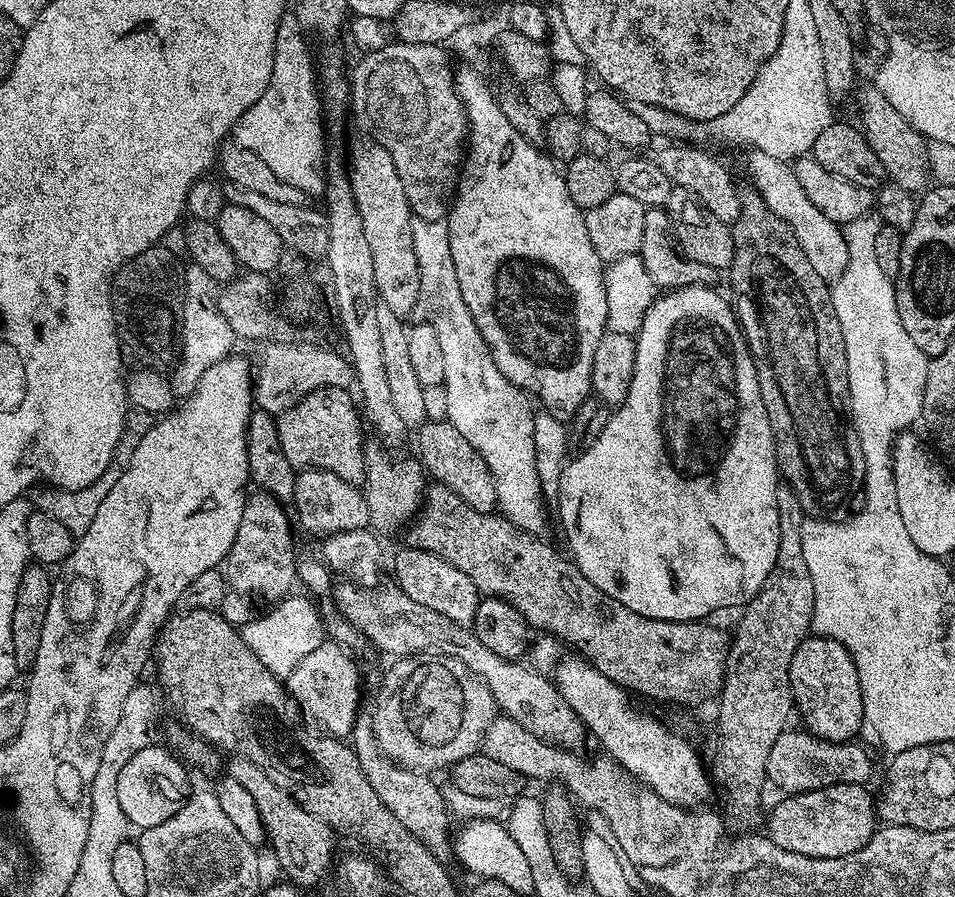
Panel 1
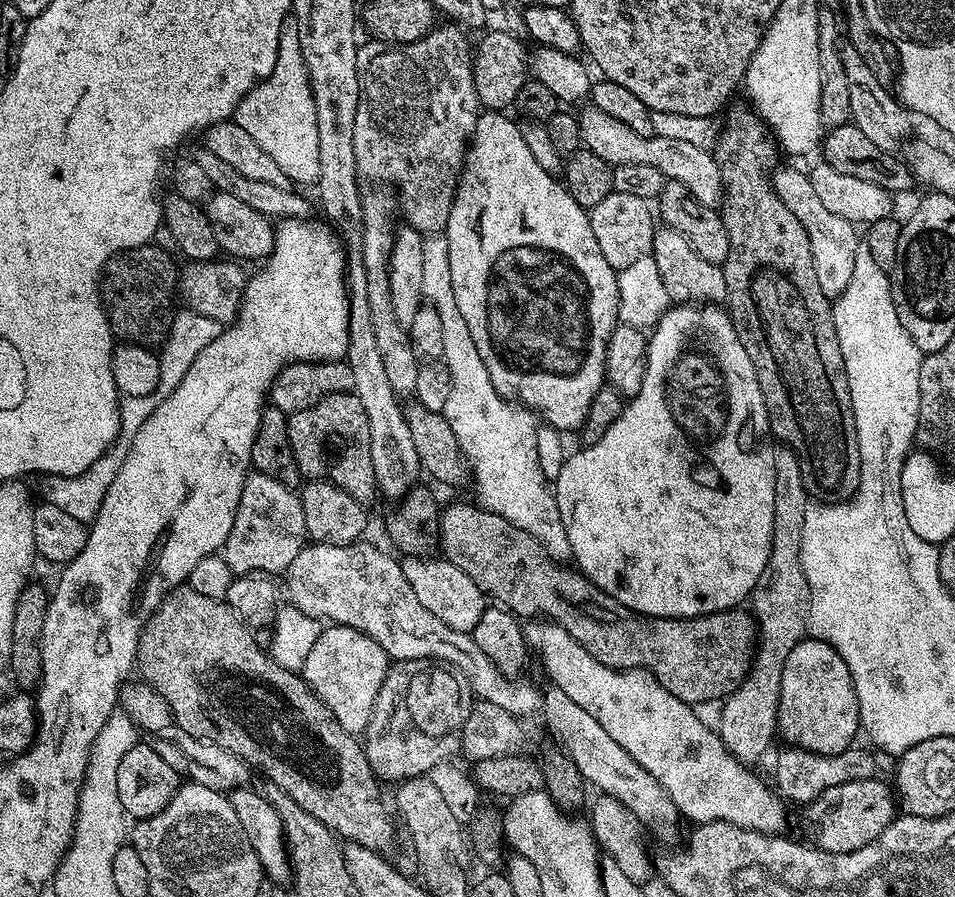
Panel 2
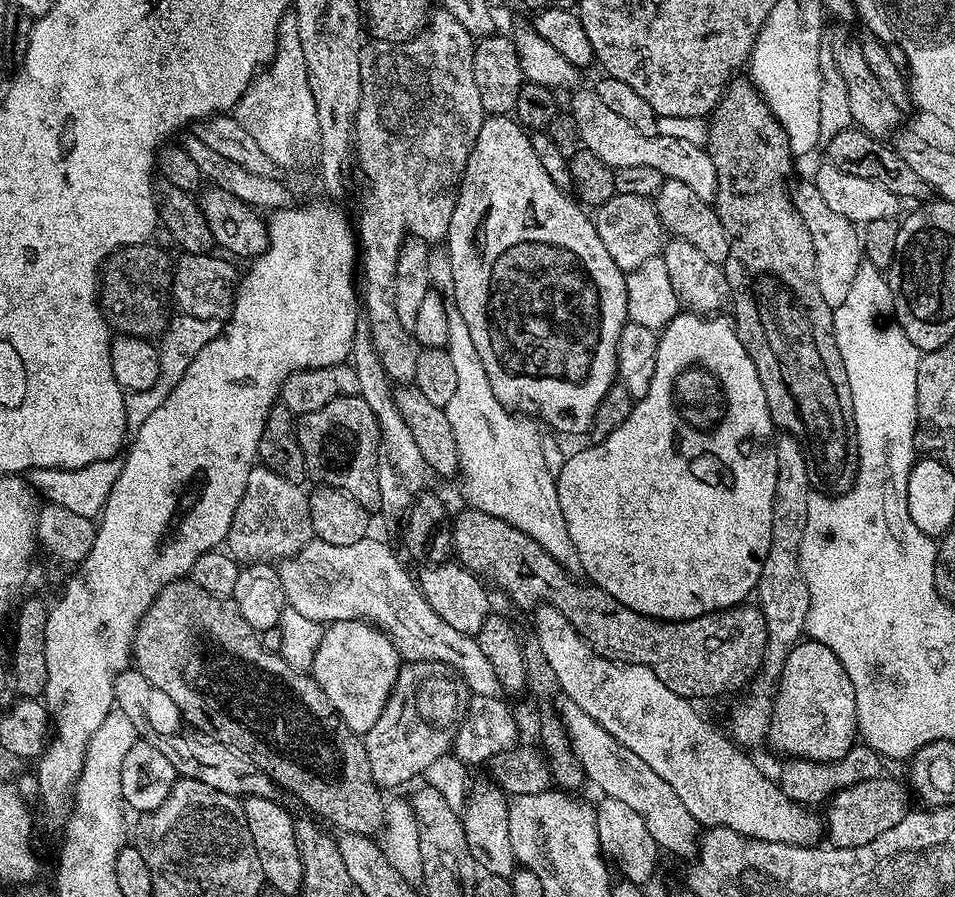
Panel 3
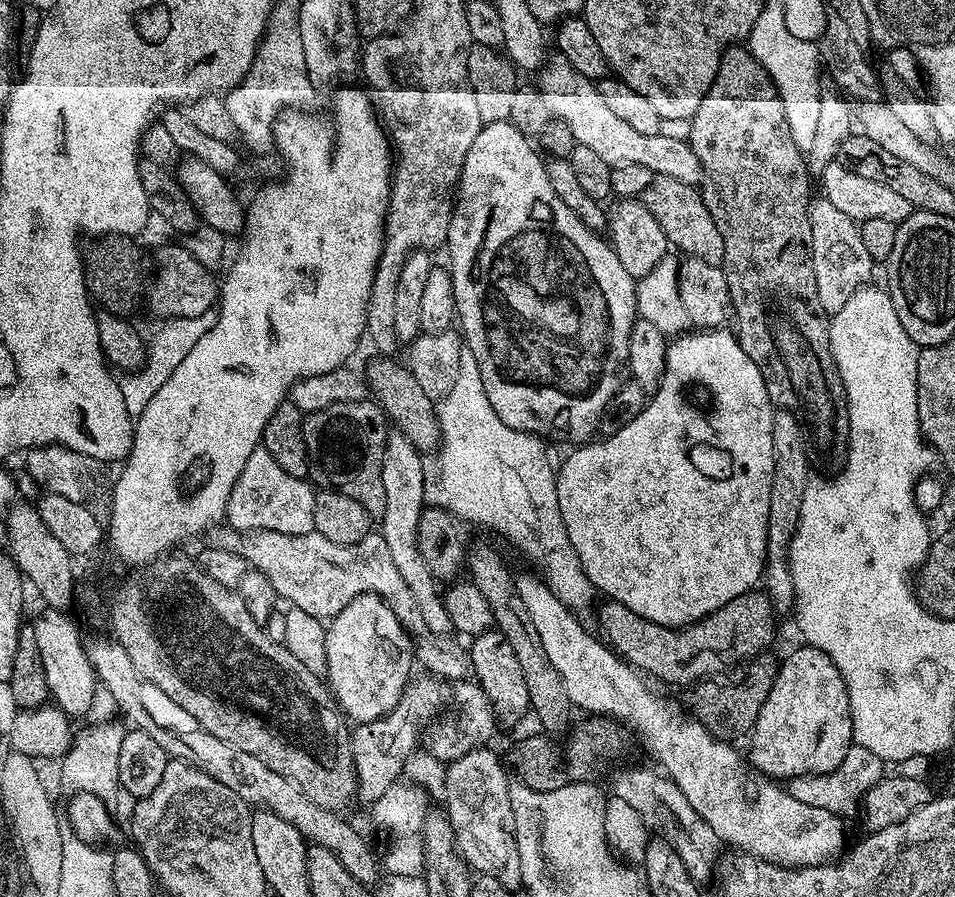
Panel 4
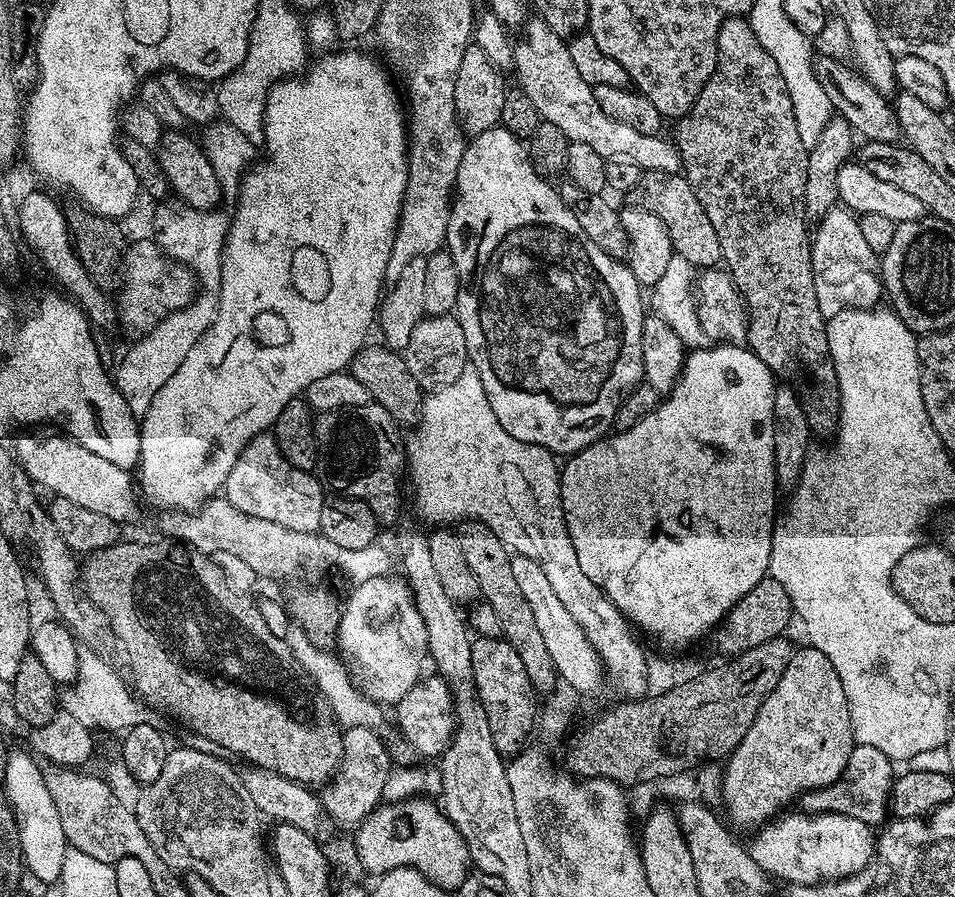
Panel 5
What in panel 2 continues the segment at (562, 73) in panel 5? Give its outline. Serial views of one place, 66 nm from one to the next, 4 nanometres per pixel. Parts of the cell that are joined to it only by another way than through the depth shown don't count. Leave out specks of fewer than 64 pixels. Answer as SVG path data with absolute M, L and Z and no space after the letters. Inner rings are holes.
M587 111L579 113L578 116L580 139L587 151L598 154L598 158L613 166L626 162L642 162L646 166L654 166L664 176L665 181L677 180L685 184L690 194L702 206L714 209L721 207L724 199L724 183L716 157L709 149L682 142L681 139L634 134L634 130L622 126L605 112Z

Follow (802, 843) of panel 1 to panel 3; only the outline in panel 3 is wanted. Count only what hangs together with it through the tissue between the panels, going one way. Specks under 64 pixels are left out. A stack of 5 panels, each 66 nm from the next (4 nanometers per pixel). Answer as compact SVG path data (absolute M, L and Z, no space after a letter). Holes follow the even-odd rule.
M881 774L874 780L863 780L854 786L834 793L827 801L828 820L826 816L826 836L833 848L853 848L866 846L866 842L874 842L878 834L886 834L890 826L898 826L902 818L908 815L910 792L903 783L891 780L887 774Z

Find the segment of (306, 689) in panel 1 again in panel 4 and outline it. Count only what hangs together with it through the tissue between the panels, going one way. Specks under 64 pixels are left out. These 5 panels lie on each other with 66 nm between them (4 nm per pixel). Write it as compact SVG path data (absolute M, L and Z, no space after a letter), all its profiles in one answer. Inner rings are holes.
M364 593L359 595L358 598L354 598L354 601L347 604L346 607L339 612L338 615L334 616L327 625L326 628L326 664L325 664L325 675L326 682L329 686L329 689L335 698L337 705L343 710L344 714L353 722L353 723L368 723L370 721L378 720L385 714L389 713L390 710L398 704L398 698L401 697L402 690L408 684L412 676L412 670L410 670L412 664L414 665L414 652L413 646L414 642L411 638L411 635L405 631L403 626L400 624L400 620L393 610L388 606L387 603L380 596L374 595L372 593Z

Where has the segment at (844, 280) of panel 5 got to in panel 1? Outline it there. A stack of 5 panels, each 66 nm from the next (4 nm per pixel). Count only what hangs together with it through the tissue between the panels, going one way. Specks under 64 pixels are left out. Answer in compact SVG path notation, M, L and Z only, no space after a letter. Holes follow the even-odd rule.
M757 150L749 151L748 172L752 175L751 187L764 199L766 206L774 214L778 214L794 230L794 238L798 238L798 246L802 246L802 254L810 261L810 266L818 273L818 278L834 282L846 268L848 251L843 227L835 224L814 202L810 202L806 190L802 190L802 182L798 182L795 167L791 163L772 158L769 154Z

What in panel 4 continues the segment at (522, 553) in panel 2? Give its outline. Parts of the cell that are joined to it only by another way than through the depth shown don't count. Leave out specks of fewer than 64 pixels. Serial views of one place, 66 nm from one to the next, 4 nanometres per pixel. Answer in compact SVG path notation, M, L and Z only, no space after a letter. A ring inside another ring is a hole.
M763 590L742 594L734 598L734 602L726 602L726 606L704 616L697 624L684 628L667 628L650 622L634 614L634 610L626 610L617 600L605 599L603 603L600 624L604 627L602 636L608 647L641 673L657 676L668 684L692 686L701 680L719 677L727 668L743 665L749 658L767 653L776 636L778 613Z

